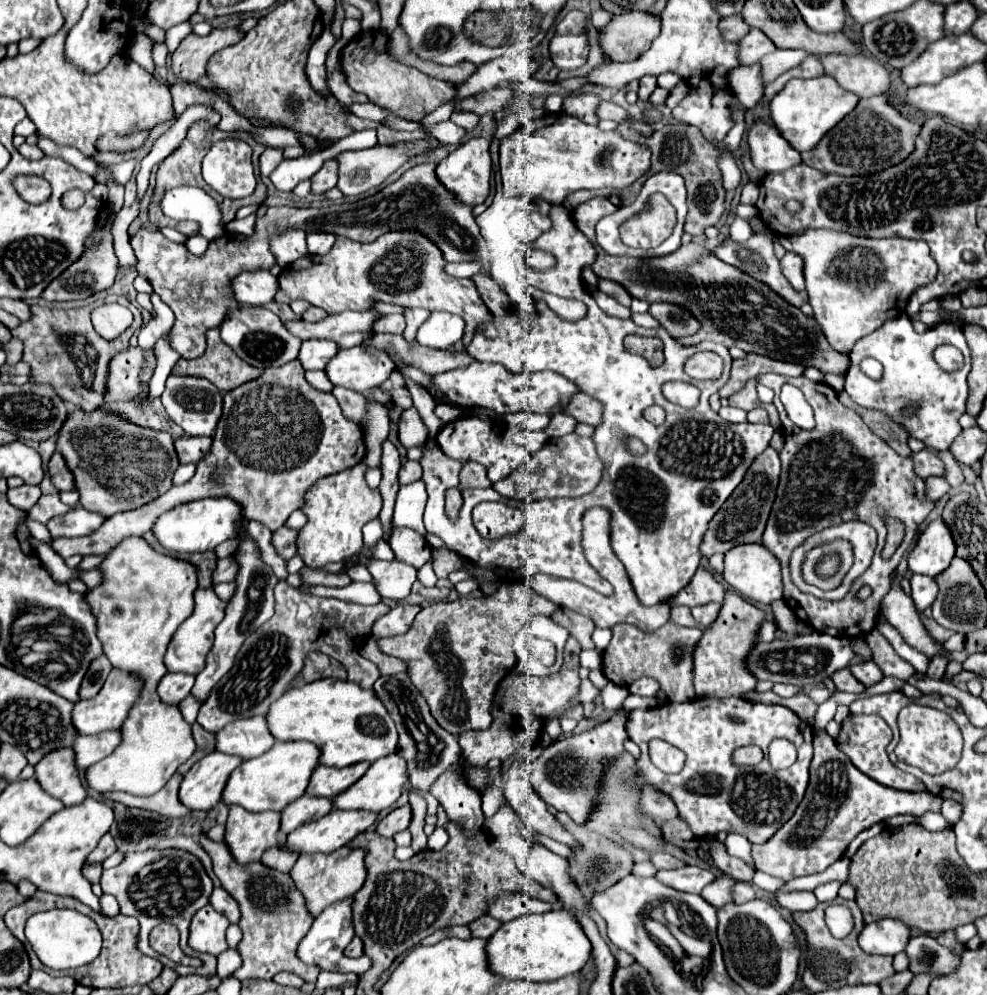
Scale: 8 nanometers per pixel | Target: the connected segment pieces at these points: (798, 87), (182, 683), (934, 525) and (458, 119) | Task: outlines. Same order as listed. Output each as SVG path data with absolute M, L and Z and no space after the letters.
M822 75L818 79L790 79L782 91L770 101L770 121L780 135L796 149L810 151L838 121L842 121L858 103L858 97L842 89L832 77Z
M166 673L158 683L158 695L164 703L178 705L194 685L194 677L186 673Z
M942 519L932 521L918 537L914 549L908 553L908 569L936 577L942 573L954 557L954 539Z
M454 111L452 117L450 117L450 121L454 121L458 127L462 127L462 129L466 129L466 133L470 133L470 131L476 129L480 117L474 115L474 113L460 113L460 111Z

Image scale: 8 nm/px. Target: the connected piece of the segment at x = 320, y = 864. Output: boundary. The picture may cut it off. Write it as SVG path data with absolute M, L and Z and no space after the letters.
M342 847L328 855L314 855L314 857L298 857L294 869L290 871L290 877L296 885L296 889L306 899L306 909L312 917L318 917L326 907L332 903L350 899L366 881L366 867L364 867L364 851L362 849L348 849Z

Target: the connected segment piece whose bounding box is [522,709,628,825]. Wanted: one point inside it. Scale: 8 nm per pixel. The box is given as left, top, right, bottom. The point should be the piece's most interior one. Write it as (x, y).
(567, 776)

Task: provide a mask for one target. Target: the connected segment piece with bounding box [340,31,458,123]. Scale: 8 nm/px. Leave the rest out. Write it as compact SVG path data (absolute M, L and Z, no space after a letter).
M368 31L368 33L358 33L342 49L340 63L344 69L346 81L354 91L368 95L368 99L374 105L386 107L392 113L396 113L398 117L404 117L404 119L416 121L416 123L420 123L426 115L436 111L440 105L456 99L458 87L454 83L428 77L426 73L422 73L414 67L408 67L408 65L394 61L386 53L386 41L388 39L382 31Z

